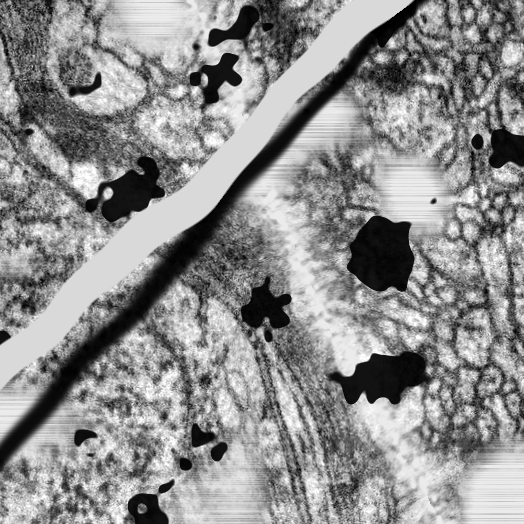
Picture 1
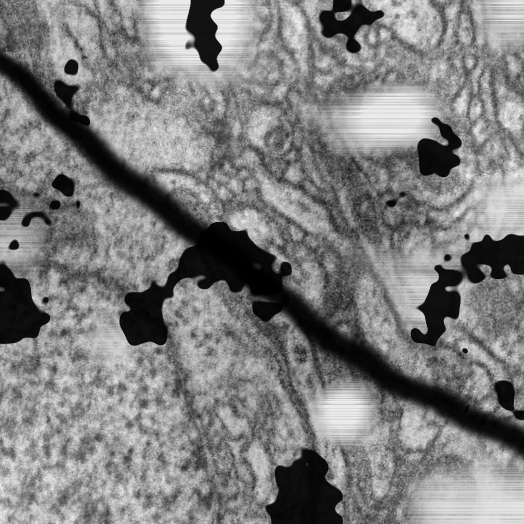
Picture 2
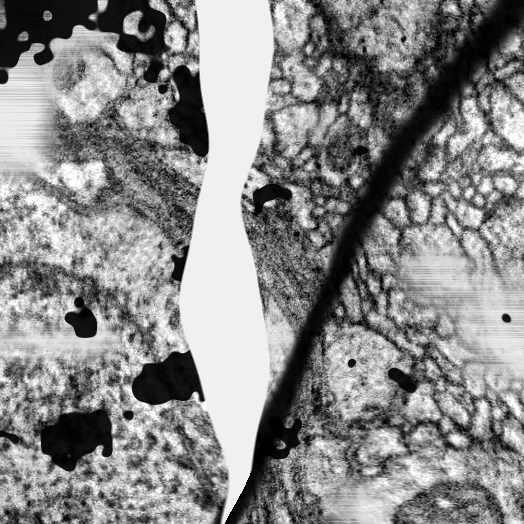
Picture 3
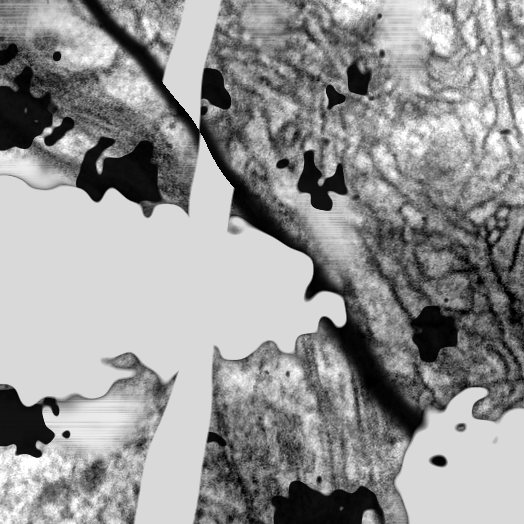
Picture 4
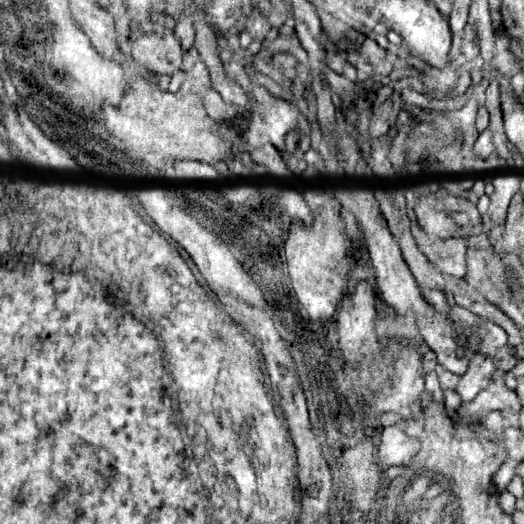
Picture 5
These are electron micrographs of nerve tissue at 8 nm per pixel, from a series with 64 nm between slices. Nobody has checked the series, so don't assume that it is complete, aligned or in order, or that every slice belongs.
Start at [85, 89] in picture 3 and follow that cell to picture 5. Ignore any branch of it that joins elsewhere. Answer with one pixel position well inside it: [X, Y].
[76, 63]

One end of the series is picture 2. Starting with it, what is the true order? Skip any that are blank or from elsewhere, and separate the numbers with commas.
2, 5, 4, 1, 3

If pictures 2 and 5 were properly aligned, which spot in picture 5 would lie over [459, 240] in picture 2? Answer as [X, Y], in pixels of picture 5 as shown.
[469, 210]

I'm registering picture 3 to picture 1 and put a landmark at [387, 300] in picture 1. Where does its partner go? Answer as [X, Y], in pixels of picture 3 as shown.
[390, 299]

